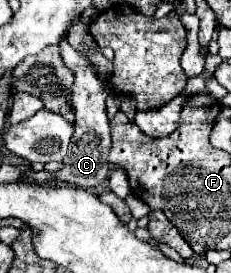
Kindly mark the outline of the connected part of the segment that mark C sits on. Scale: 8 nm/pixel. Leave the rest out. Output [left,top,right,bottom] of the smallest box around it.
[30,38,112,188]

